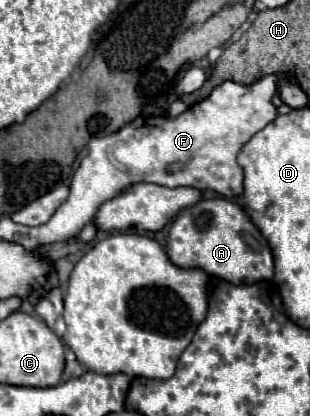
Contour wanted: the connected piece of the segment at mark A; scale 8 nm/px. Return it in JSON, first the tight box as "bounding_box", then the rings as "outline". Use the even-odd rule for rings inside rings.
{"bounding_box":[167,197,273,285],"outline":[[[223,197],[203,199],[177,215],[177,221],[169,229],[167,255],[183,269],[197,267],[233,285],[253,285],[273,279],[273,255],[265,239],[247,219],[245,211]]]}

